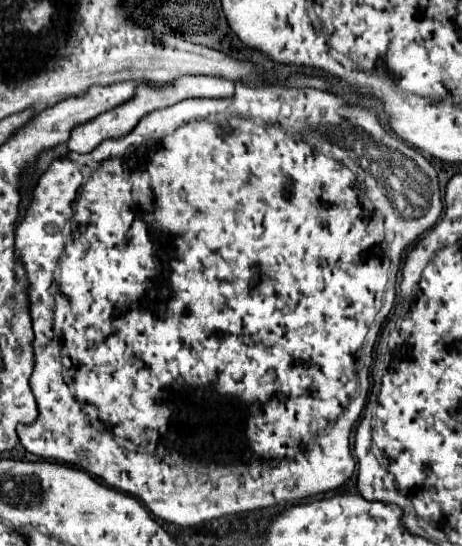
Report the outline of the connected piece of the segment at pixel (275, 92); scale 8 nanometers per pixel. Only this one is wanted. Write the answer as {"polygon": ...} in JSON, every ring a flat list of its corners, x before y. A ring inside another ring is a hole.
{"polygon":[[236,83,236,93,232,99,186,99,168,109,148,113,140,123,140,133,166,137,152,137,140,143,132,143,132,147,128,147,122,157,106,157,102,147,112,149,112,141,104,141,88,155,68,153,66,157,56,159,40,177,28,213,16,229,16,259,26,271,26,293,30,301,30,319,34,329,34,373,30,377,30,387,38,403,36,421,32,421,30,425,20,425,16,429,20,443,28,453,40,459,80,465,80,469,84,469,86,473,104,479,106,485,142,501,156,517,182,527,192,527,222,515,284,505,288,501,300,501,340,487,352,475,356,466,350,449,350,429,363,411,364,399,367,401,368,398,373,346,384,321,394,307,397,273,401,267,403,253,410,243,414,243,426,229,436,223,442,213,438,177,434,167,414,147,410,147,390,129,386,129,374,109,348,105,338,95,322,93,318,89,288,91,284,87,272,85,246,87,242,83],[282,101,294,107,292,117,288,119,288,135,280,129,280,123,284,123,284,117,280,115],[320,151,332,153,336,155,336,159,326,157],[96,163,102,165,82,187,80,199,72,211,76,191,82,185,80,167,96,167],[58,265,60,277,56,281,60,293,68,301,66,315,56,315,55,300,48,291,54,280,52,272],[52,351,60,363,52,359],[220,395,238,399,246,407,220,407],[112,467,116,467,118,473,112,473]]}

